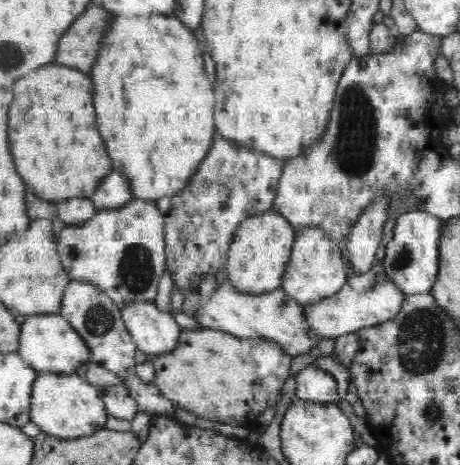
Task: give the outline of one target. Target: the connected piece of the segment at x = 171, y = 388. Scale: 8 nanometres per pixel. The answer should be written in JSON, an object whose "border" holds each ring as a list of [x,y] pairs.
{"border":[[[198,328],[182,329],[179,345],[172,352],[148,359],[154,366],[153,385],[164,398],[212,422],[254,427],[258,416],[281,399],[293,357],[265,338],[238,338],[224,331]]]}

